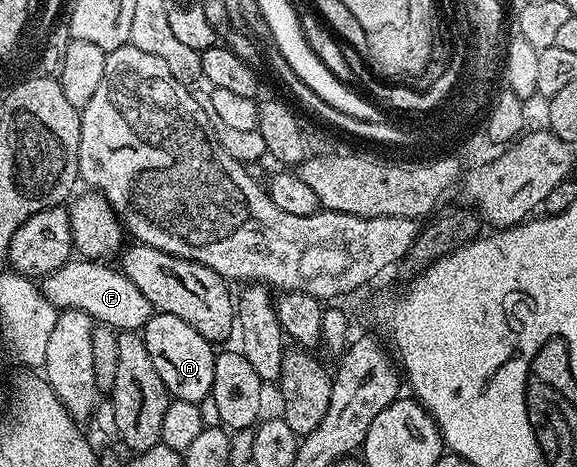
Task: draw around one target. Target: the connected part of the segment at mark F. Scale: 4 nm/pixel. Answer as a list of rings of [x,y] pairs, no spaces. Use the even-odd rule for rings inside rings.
[[[85,257],[71,258],[60,269],[41,276],[42,295],[58,311],[83,311],[88,313],[95,324],[109,327],[115,332],[141,332],[151,315],[155,314],[153,305],[128,281],[128,277],[117,266],[109,267],[106,261],[95,261]]]

